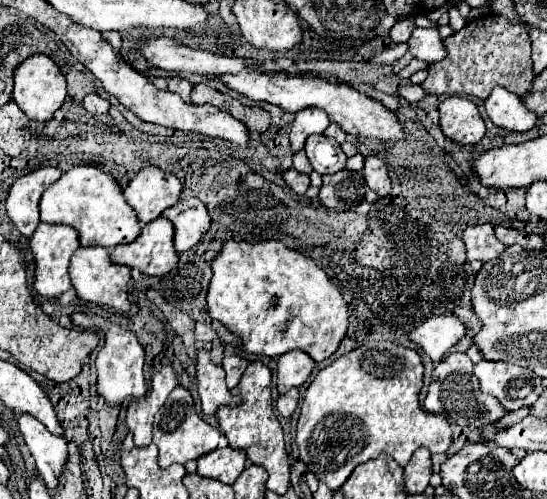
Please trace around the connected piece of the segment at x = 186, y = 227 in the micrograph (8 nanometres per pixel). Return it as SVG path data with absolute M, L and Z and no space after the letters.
M198 198L180 200L176 206L166 208L162 216L174 224L174 244L178 252L190 250L200 240L200 236L210 228L208 210Z

